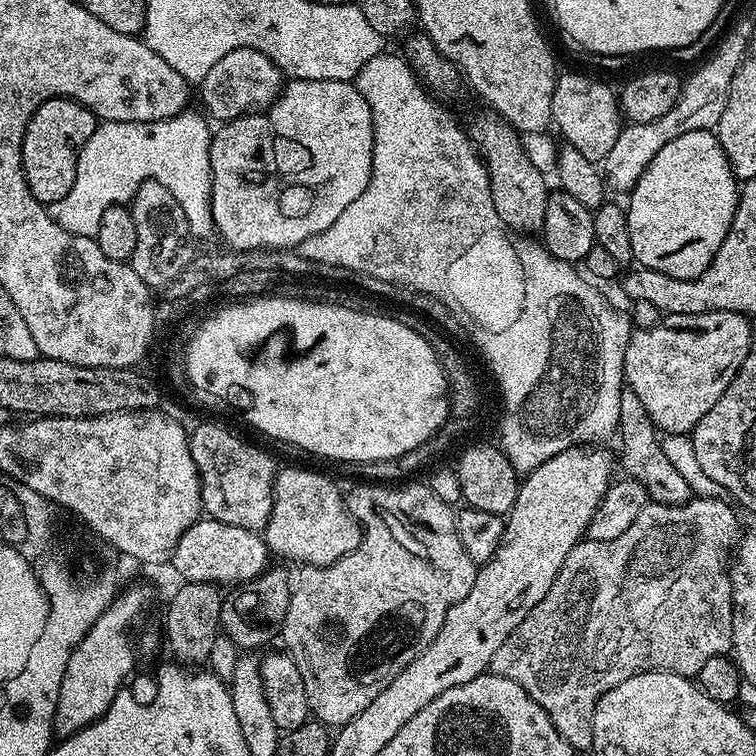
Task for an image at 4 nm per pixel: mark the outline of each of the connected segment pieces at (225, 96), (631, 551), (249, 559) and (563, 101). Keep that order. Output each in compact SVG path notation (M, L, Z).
M253 48L231 50L224 58L219 59L203 81L198 84L200 100L204 103L203 111L216 122L231 122L249 112L258 112L276 101L280 89L286 83L280 68Z
M715 496L689 498L679 504L650 502L642 510L638 510L638 518L630 522L626 534L610 538L610 542L587 538L581 540L574 546L574 550L570 550L570 554L566 554L566 560L562 562L562 568L558 570L550 590L546 590L546 598L542 598L542 602L538 602L538 606L534 606L534 610L530 610L530 614L522 618L522 622L509 634L506 642L498 646L492 659L491 675L518 682L518 686L522 686L522 690L526 690L526 694L530 694L530 698L534 698L534 702L538 702L538 706L542 706L542 710L550 714L550 722L554 722L558 734L566 738L573 750L591 749L594 738L592 719L596 703L602 698L602 694L618 686L618 682L626 682L626 678L634 678L634 674L639 672L673 672L679 676L695 678L708 659L732 652L732 577L728 567L730 553L742 536L740 520L735 511L737 509L727 499Z
M201 518L197 520L174 546L170 567L181 576L180 580L190 583L210 583L217 586L243 586L249 580L260 576L269 567L270 548L265 537L258 532L251 532L242 526L230 526Z
M580 72L557 75L552 124L564 135L563 143L567 147L578 150L582 158L603 162L606 154L610 154L610 146L614 146L622 127L622 113L617 93L611 92L602 81L591 80Z

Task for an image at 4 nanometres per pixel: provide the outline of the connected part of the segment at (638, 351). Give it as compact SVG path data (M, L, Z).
M707 312L665 315L658 324L633 331L622 357L624 383L634 390L656 429L670 436L691 433L746 360L754 342L752 324L737 312Z

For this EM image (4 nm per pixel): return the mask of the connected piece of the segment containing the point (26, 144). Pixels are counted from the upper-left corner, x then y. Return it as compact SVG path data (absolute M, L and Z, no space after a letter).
M47 100L34 110L22 142L22 162L26 182L40 204L51 206L70 194L80 151L94 134L97 123L98 117L76 100Z

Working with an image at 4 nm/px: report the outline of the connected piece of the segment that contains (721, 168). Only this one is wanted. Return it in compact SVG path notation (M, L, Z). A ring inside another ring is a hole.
M694 130L690 134L682 134L682 138L666 142L666 146L654 154L642 178L638 178L627 197L626 211L633 261L642 268L662 270L662 274L670 274L670 278L693 280L700 276L702 270L710 266L714 254L718 254L718 246L722 246L734 222L737 199L738 181L732 175L732 167L715 131Z

